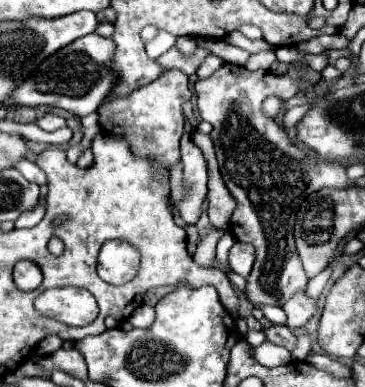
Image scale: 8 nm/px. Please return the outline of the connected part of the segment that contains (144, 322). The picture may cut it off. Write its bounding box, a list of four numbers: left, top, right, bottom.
[128,305,154,327]

